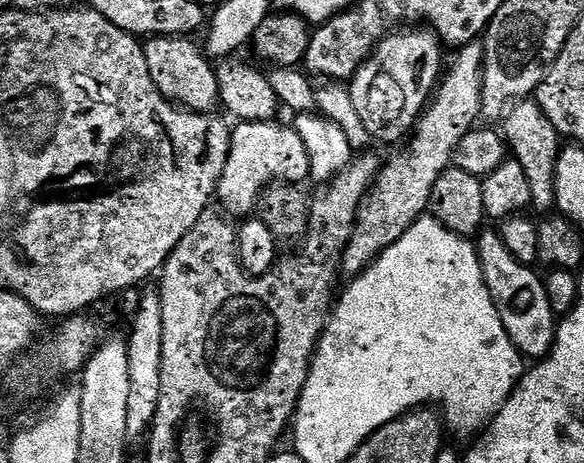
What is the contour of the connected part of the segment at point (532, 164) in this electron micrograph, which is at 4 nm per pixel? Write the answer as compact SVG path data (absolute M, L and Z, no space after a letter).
M529 99L515 104L504 118L503 125L504 140L529 180L532 208L543 217L552 214L556 203L556 165L561 150L560 135L545 117L538 102Z

